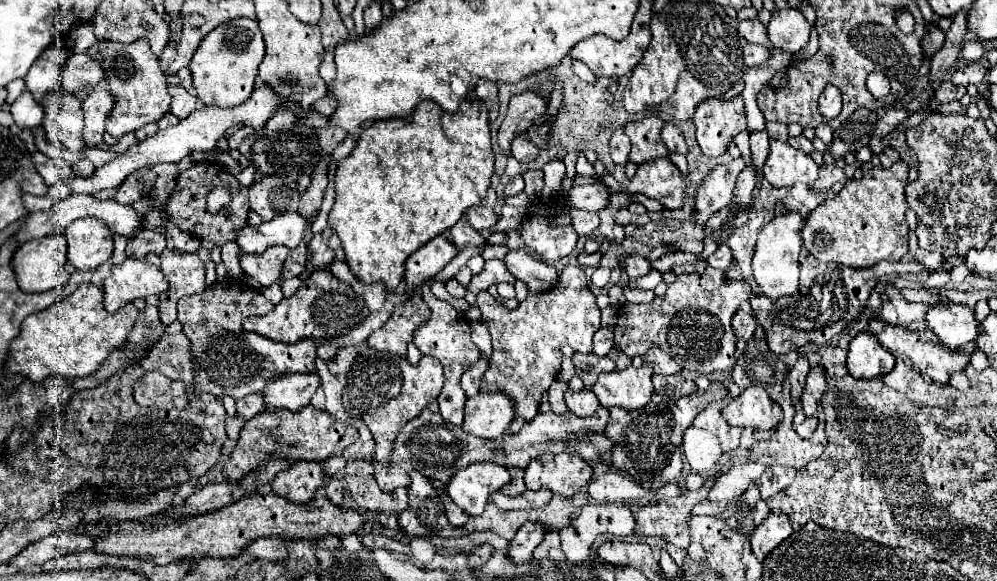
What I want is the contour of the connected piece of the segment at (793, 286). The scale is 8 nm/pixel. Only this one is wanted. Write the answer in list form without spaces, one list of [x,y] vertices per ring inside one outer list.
[[[797,212],[779,214],[773,218],[761,232],[755,246],[753,256],[753,276],[755,282],[761,288],[761,294],[767,296],[771,302],[777,302],[783,296],[795,294],[799,284],[799,250],[801,250],[801,238],[797,236],[797,230],[801,230],[803,218]]]

